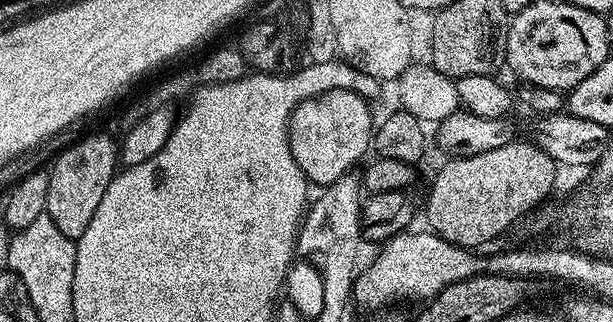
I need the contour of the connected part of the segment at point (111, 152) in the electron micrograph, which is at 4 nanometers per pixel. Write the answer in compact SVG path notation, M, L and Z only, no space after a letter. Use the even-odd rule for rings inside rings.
M89 136L70 148L65 148L57 156L49 172L49 189L47 190L46 213L71 241L77 241L87 230L107 186L119 171L119 144L109 136Z

